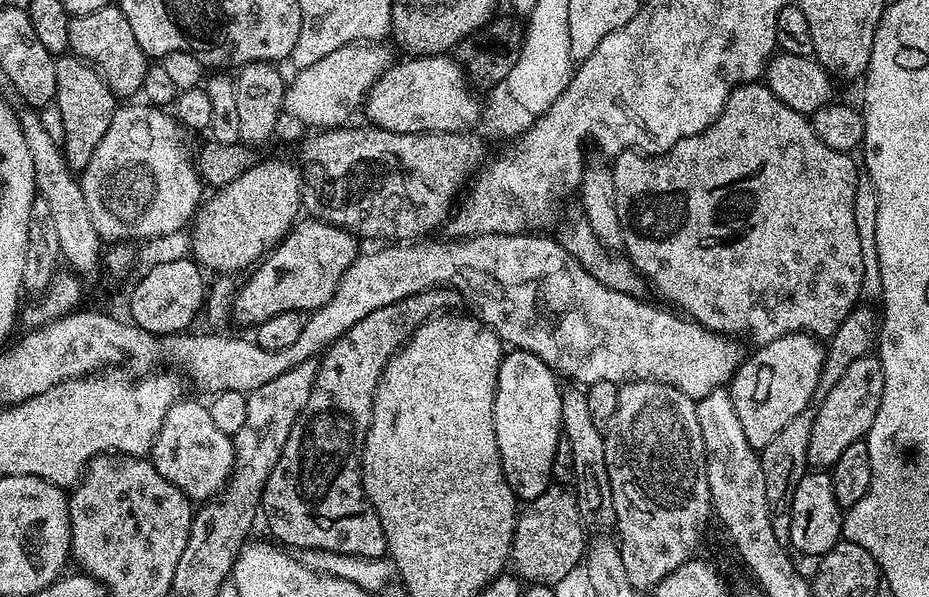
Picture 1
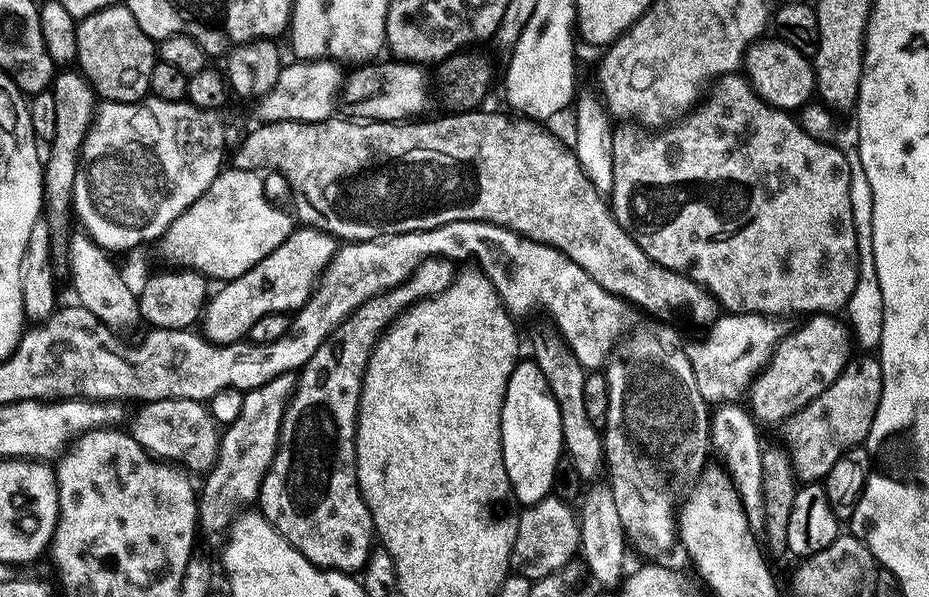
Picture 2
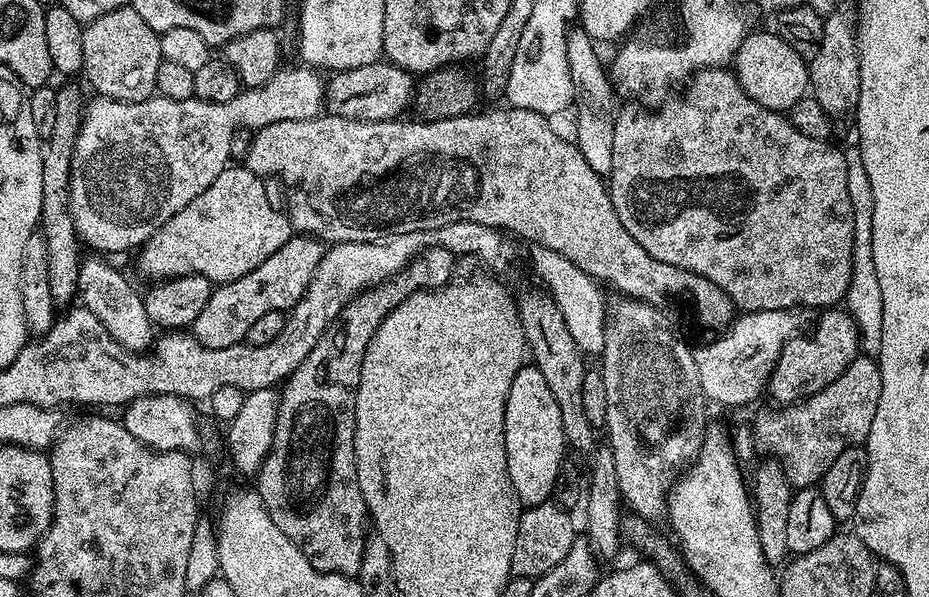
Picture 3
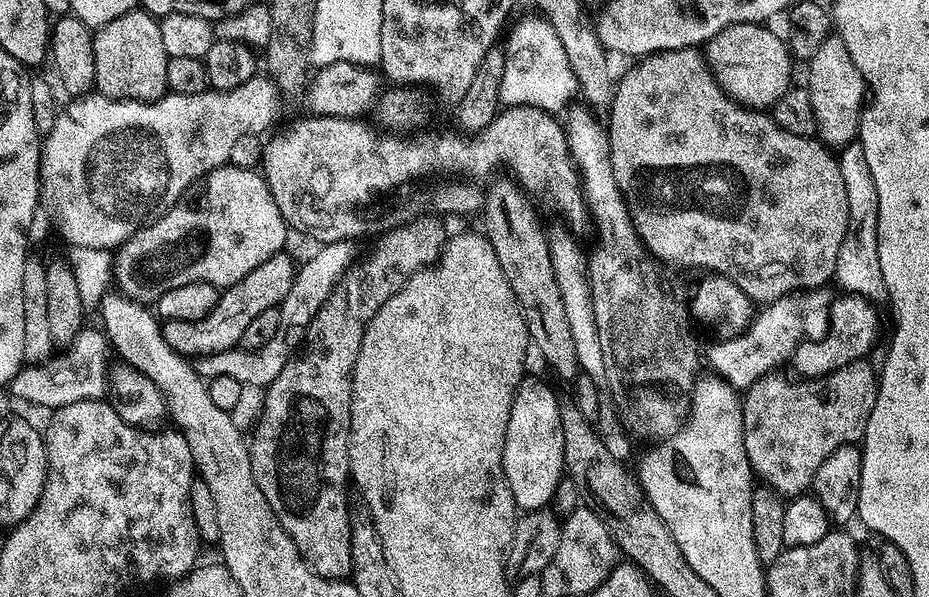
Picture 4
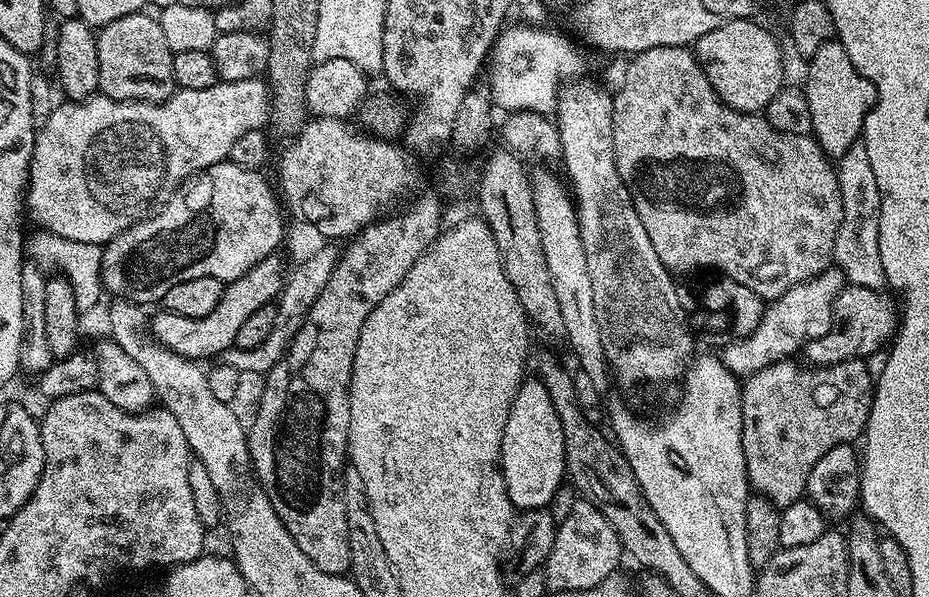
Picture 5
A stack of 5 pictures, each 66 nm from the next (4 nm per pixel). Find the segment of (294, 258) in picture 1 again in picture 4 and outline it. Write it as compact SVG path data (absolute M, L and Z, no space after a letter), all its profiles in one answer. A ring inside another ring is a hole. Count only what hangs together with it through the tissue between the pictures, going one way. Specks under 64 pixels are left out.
M287 251L275 252L262 266L250 270L246 278L242 278L236 284L220 292L218 302L206 318L198 318L194 322L167 321L163 325L164 337L169 346L185 358L199 358L201 356L213 356L219 352L225 352L237 347L246 331L246 326L256 315L262 314L262 310L279 308L286 294L290 294L290 288L296 277L297 261L288 257Z

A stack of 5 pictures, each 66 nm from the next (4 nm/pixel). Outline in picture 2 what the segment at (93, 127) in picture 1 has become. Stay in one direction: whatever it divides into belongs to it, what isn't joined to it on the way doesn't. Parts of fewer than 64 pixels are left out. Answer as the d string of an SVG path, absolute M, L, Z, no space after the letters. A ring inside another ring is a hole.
M60 70L55 73L54 79L52 81L52 87L51 91L54 94L54 103L56 104L56 113L57 113L57 119L56 119L56 128L54 129L54 138L50 143L47 145L46 148L46 163L44 164L44 207L43 211L46 213L46 219L48 221L48 225L50 226L52 230L52 247L56 250L64 250L67 249L68 246L68 237L69 233L67 230L64 232L64 230L68 226L68 214L70 218L70 211L73 209L72 207L72 191L74 190L74 178L78 174L78 166L80 165L80 151L82 150L82 146L86 142L86 136L88 134L88 131L90 130L92 126L93 120L96 119L96 109L98 107L98 97L96 95L96 91L92 89L92 85L88 83L88 79L84 77L84 73L79 70L73 70L73 72L68 72L72 70Z

